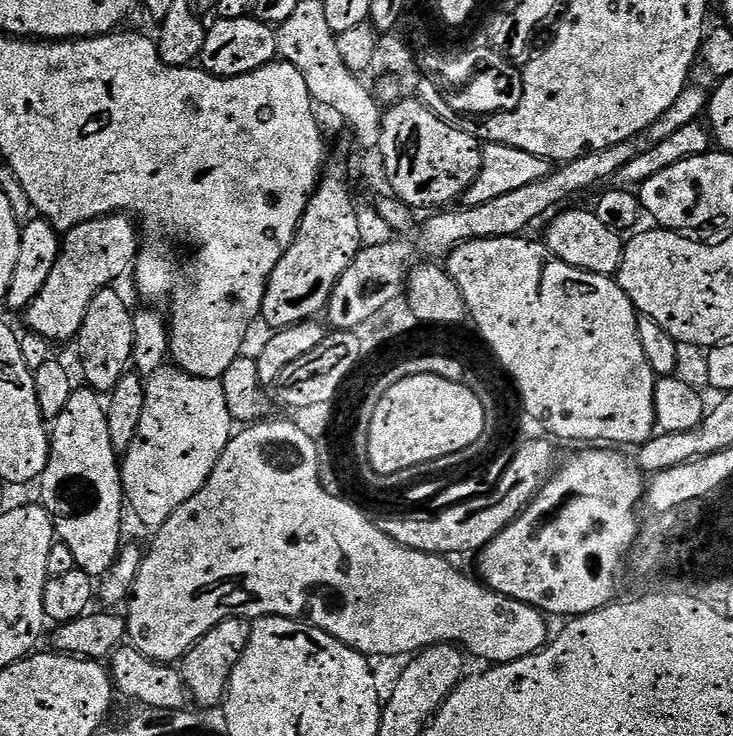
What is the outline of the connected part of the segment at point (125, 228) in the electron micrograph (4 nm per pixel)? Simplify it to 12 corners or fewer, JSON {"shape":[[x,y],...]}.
{"shape":[[128,214],[63,233],[26,309],[44,340],[79,337],[90,302],[136,263]]}

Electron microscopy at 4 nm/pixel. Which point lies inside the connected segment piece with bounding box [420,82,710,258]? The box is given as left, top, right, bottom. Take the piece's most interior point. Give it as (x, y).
(508, 215)

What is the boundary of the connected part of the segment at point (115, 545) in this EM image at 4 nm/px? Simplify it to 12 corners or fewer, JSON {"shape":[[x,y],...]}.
{"shape":[[101,393],[50,428],[40,500],[77,569],[102,578],[126,497]]}

